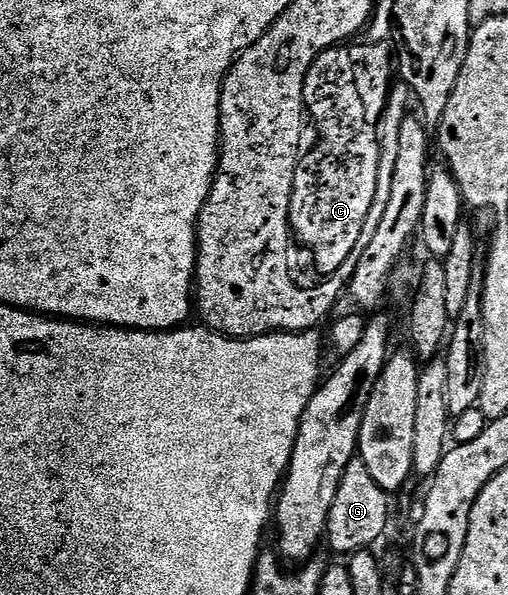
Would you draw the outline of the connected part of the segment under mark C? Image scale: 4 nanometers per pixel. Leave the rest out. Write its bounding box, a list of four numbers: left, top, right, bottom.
[289,42,395,276]

